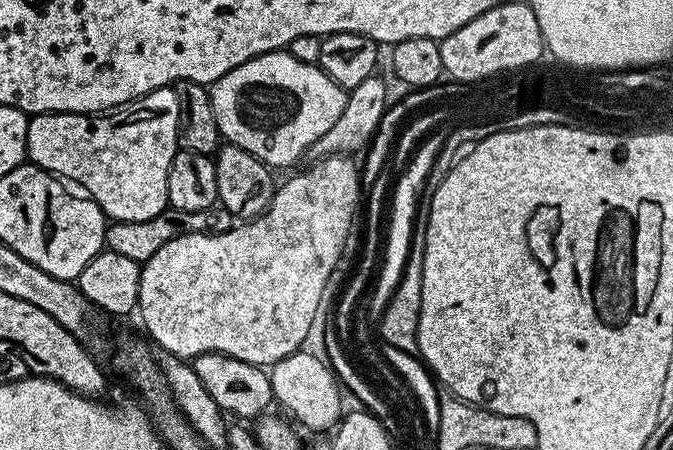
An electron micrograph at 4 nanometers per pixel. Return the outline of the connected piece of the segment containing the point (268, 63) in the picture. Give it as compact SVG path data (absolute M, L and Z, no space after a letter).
M286 50L279 52L267 52L261 56L256 56L252 60L248 60L242 66L238 66L234 70L230 70L217 80L215 84L211 85L210 95L212 97L212 109L214 110L214 118L220 127L220 135L229 144L236 144L242 150L246 150L250 154L254 154L254 158L258 158L263 164L267 164L273 170L279 168L288 168L291 164L296 164L303 158L311 149L314 142L318 142L318 138L322 138L322 134L326 134L326 130L330 130L330 126L334 126L334 122L338 122L338 118L343 114L344 107L348 101L348 92L338 86L338 82L334 82L324 72L324 69L319 64L307 64L306 62L298 62L298 58L294 58Z

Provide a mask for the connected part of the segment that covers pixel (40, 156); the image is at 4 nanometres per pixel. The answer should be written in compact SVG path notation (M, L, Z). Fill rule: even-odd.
M169 86L159 88L150 94L141 96L139 100L134 100L130 104L125 104L115 110L109 111L107 114L81 114L79 112L45 112L36 114L28 121L28 156L31 163L39 164L43 172L53 174L61 174L64 172L63 179L80 180L80 184L84 188L88 188L87 195L92 197L105 214L109 221L125 220L126 222L146 222L146 218L154 218L158 214L162 214L168 207L168 175L170 174L170 166L172 159L175 158L178 145L176 143L176 133L180 130L180 107L178 106L178 94L175 87Z

